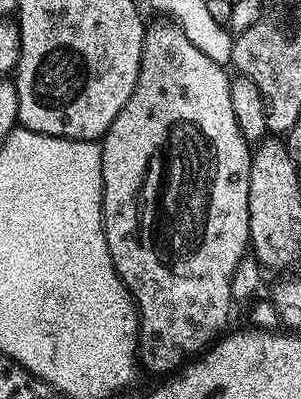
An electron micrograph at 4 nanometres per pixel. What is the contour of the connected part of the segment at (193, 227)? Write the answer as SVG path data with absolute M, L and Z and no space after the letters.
M174 24L155 26L143 35L141 68L133 96L117 112L117 120L108 128L101 139L103 148L103 227L109 256L115 265L117 276L125 284L139 312L139 339L137 341L137 362L140 367L152 370L159 376L167 376L178 371L188 360L202 355L228 329L227 317L231 314L233 299L231 285L233 274L237 272L239 261L249 250L249 172L251 171L252 147L241 136L237 128L237 116L233 116L233 104L229 100L231 78L224 67L215 63L194 47Z

